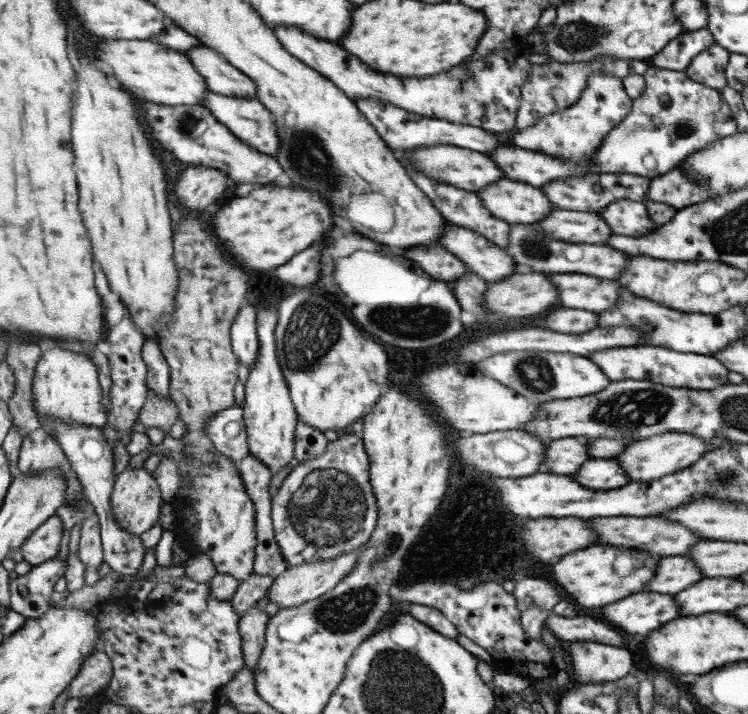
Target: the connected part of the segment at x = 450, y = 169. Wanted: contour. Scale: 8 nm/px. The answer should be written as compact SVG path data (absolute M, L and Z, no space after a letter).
M431 146L431 150L427 147L411 149L411 161L415 163L415 167L424 174L429 174L431 178L437 178L439 182L449 182L453 186L459 186L463 190L473 193L480 193L481 188L505 178L505 172L485 154L467 150L467 148L459 148L459 146Z

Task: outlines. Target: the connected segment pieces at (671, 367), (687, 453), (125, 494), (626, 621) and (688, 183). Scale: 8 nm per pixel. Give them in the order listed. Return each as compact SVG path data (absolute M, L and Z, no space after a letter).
M641 346L606 348L593 352L589 358L598 363L612 381L634 380L649 381L661 386L673 388L691 388L693 390L711 390L726 383L728 370L712 356L685 354L663 347Z
M669 432L653 435L637 441L629 441L625 450L615 459L622 463L622 467L629 475L630 482L654 481L667 474L677 472L691 466L708 450L707 442L697 438L695 434L686 432Z
M127 467L116 478L114 491L112 492L111 508L123 530L141 536L141 534L151 530L155 524L159 524L159 512L161 512L164 501L162 489L153 473L149 473L143 467L136 469Z
M643 590L600 608L599 616L625 634L647 636L663 622L679 618L680 612L673 595Z
M676 168L661 177L650 179L645 200L650 199L678 210L711 199L707 186L694 184L686 173Z

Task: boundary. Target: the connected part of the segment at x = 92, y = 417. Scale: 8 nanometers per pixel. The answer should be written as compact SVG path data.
M53 339L53 342L53 347L45 349L34 376L34 402L38 414L95 428L105 426L110 420L103 410L103 388L99 384L99 372L95 362L85 353L73 353L63 349L59 339Z

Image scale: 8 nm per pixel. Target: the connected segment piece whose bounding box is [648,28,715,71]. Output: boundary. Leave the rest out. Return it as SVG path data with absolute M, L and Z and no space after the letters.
M706 28L682 32L655 54L648 63L654 67L684 71L692 58L711 43L715 42Z

